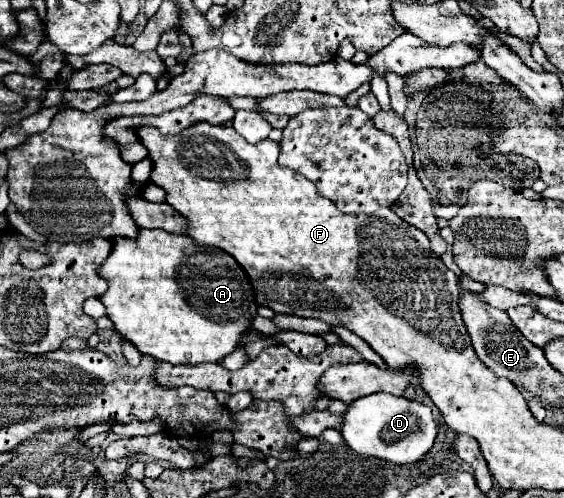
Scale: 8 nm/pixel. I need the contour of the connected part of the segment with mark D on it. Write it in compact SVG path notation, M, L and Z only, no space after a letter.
M369 394L349 404L343 418L341 434L347 446L359 456L373 456L389 464L403 466L419 462L433 448L437 422L433 420L431 408L421 402L393 394Z

